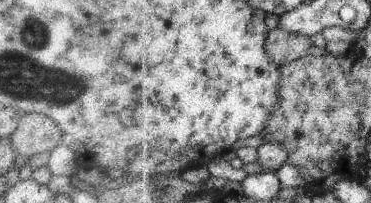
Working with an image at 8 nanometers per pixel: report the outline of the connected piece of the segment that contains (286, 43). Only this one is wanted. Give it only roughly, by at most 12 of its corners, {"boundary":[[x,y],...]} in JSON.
{"boundary":[[281,27],[269,33],[266,50],[281,67],[307,57],[310,37]]}

